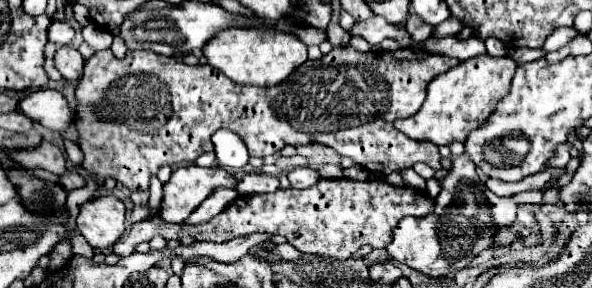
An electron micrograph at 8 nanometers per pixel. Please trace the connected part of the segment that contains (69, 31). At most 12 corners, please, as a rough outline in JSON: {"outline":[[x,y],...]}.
{"outline":[[51,23],[49,41],[71,43],[75,29],[69,23]]}

